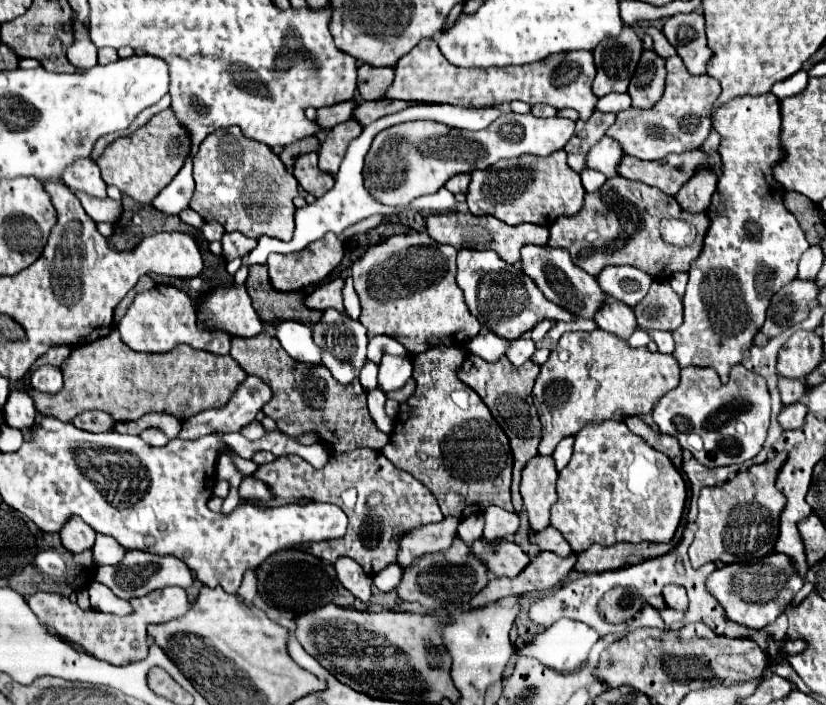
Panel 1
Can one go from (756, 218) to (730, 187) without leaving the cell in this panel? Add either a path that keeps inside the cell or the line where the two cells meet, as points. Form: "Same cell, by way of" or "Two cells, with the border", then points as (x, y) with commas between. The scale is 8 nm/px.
Same cell, by way of (755, 213)

